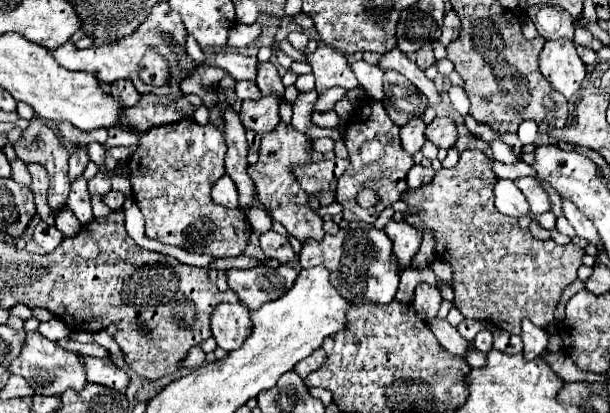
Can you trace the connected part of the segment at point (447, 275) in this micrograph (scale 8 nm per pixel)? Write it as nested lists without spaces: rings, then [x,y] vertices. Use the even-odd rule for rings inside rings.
[[[434,260],[432,270],[434,270],[434,274],[438,276],[438,280],[440,280],[440,282],[444,282],[444,284],[452,286],[454,270],[452,270],[452,266],[450,266],[450,264],[446,264],[446,262],[442,262],[442,260]]]

